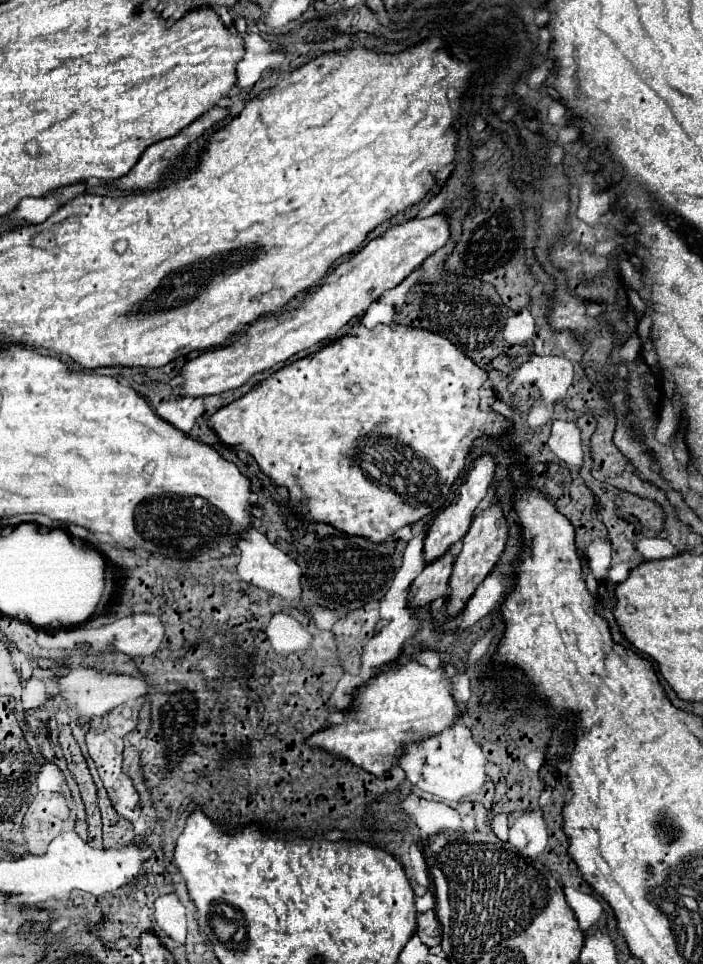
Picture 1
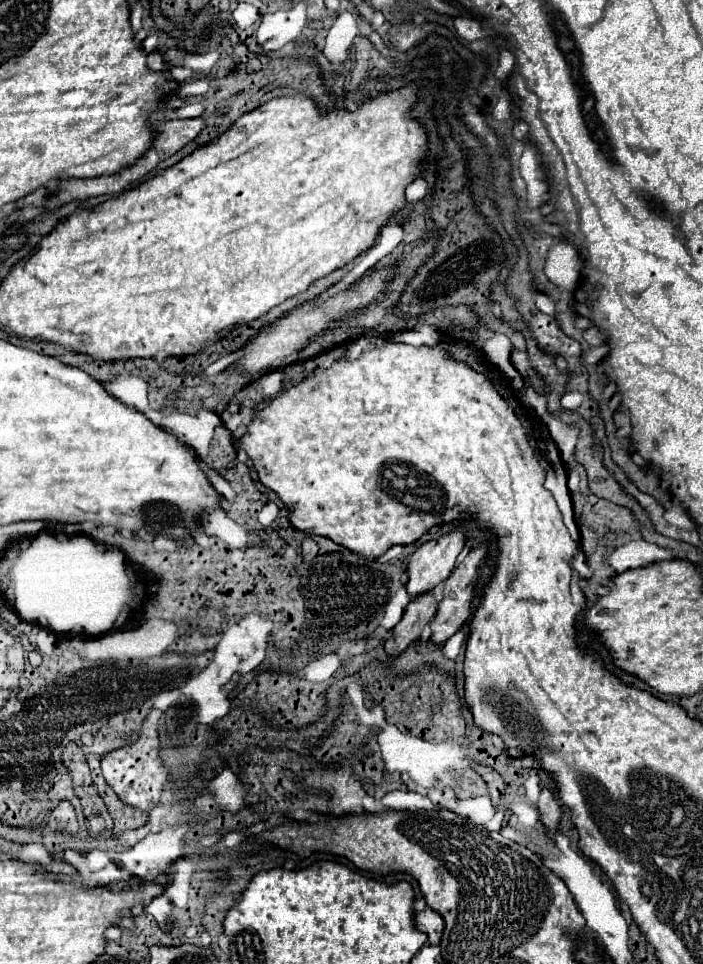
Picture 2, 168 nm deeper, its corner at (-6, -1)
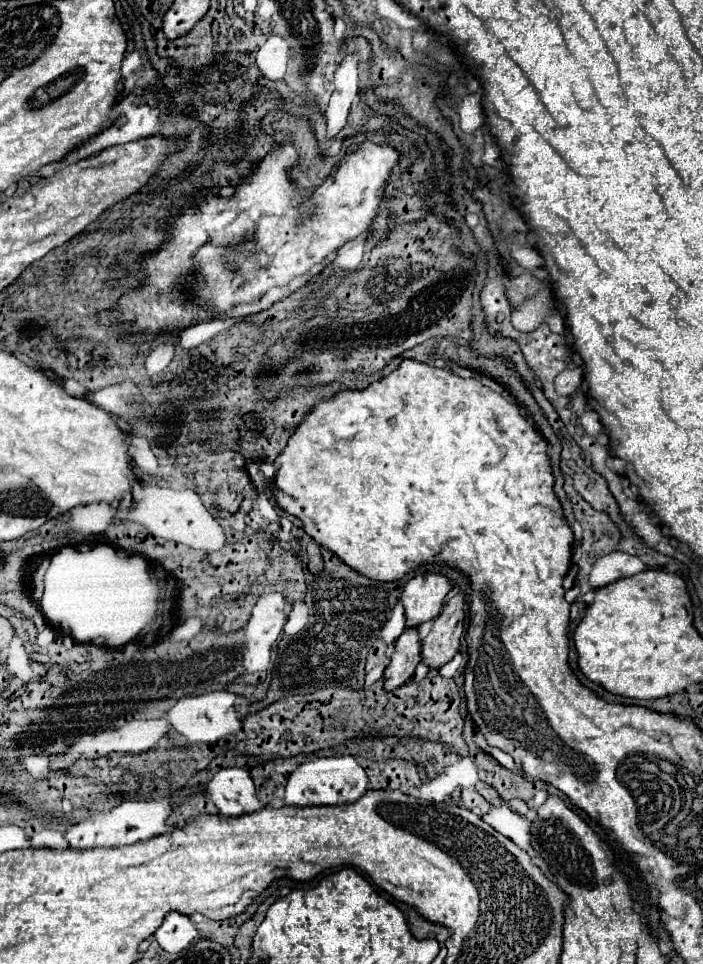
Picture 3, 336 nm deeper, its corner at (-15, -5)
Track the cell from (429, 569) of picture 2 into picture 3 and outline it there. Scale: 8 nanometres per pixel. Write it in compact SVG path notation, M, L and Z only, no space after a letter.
M422 573L410 579L400 595L406 613L406 627L420 627L430 619L436 619L450 589L450 581L438 573Z

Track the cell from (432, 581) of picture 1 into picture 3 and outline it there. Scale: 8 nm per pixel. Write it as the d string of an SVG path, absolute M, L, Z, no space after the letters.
M406 629L394 643L392 659L384 671L384 689L394 691L414 677L414 669L420 663L418 629Z

